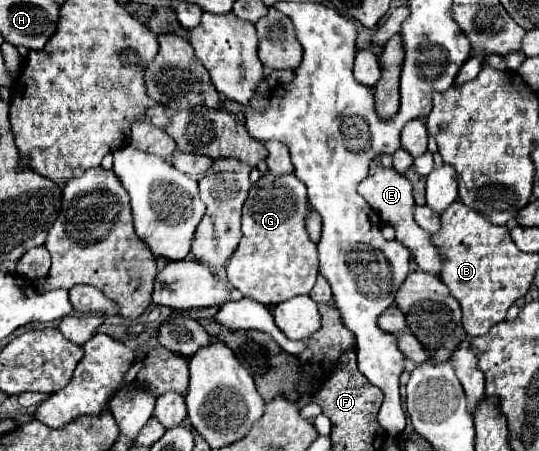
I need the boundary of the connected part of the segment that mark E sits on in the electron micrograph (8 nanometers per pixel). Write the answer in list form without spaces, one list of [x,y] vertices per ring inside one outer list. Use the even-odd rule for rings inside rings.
[[[380,166],[380,170],[376,170],[376,174],[368,176],[368,178],[358,186],[358,194],[364,196],[364,200],[378,212],[378,216],[396,230],[396,240],[398,240],[400,244],[404,244],[404,246],[412,252],[416,264],[418,264],[422,270],[426,270],[426,272],[430,272],[430,274],[436,274],[436,276],[442,272],[442,256],[440,256],[438,248],[432,244],[430,232],[422,230],[422,228],[416,224],[416,220],[414,220],[414,212],[412,212],[412,208],[414,208],[412,184],[406,180],[404,174],[398,174],[394,168],[382,168],[382,166]]]

